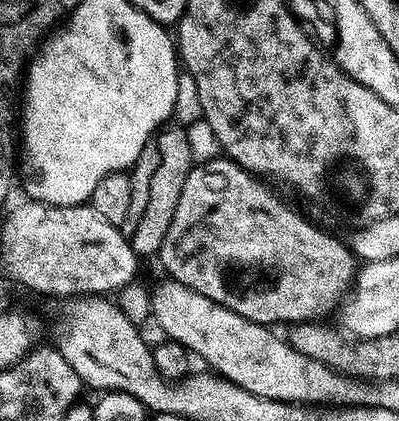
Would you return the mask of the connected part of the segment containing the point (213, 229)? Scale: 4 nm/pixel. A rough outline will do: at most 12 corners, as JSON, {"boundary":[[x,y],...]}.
{"boundary":[[234,160],[195,164],[157,259],[257,324],[333,313],[356,257]]}

